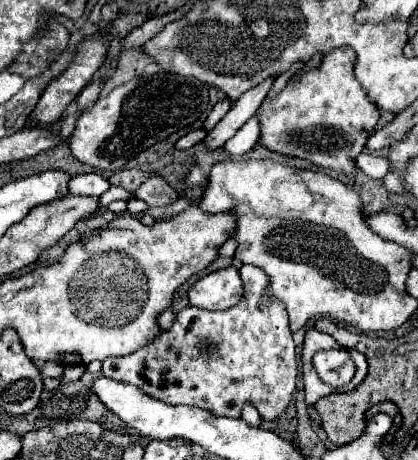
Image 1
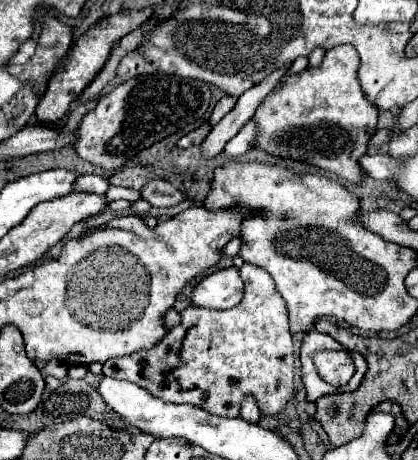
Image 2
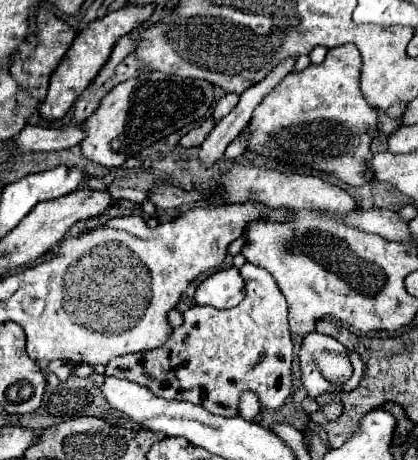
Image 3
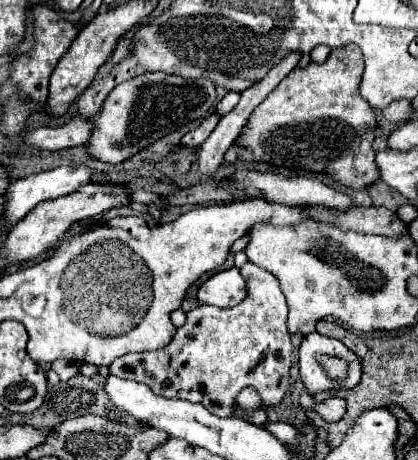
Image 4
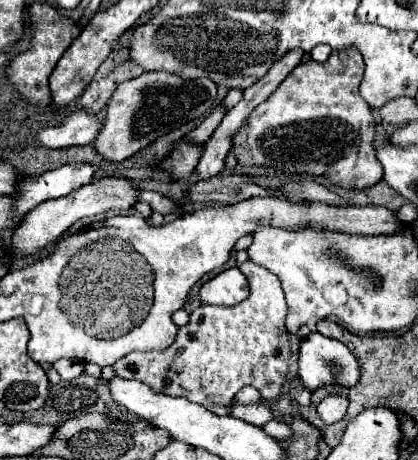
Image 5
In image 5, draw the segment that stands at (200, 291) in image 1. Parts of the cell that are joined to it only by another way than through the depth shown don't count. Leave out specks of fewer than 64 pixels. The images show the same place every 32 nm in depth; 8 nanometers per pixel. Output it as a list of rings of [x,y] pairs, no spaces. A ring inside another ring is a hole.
[[[230,268],[208,280],[200,290],[200,300],[204,304],[234,306],[246,300],[250,294],[248,280],[238,268]]]

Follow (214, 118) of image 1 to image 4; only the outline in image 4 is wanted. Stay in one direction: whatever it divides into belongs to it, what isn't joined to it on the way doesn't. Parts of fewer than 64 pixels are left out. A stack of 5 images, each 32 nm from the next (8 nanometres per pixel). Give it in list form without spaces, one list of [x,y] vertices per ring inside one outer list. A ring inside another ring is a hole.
[[[228,92],[228,94],[220,100],[220,104],[216,106],[216,110],[220,110],[222,116],[224,116],[224,114],[228,114],[228,112],[238,104],[238,100],[240,100],[240,92]]]

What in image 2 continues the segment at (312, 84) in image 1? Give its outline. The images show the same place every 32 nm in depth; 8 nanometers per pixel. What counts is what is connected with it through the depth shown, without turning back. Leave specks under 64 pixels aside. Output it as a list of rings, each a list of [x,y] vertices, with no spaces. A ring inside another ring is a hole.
[[[346,44],[328,50],[320,66],[306,68],[300,74],[286,76],[284,82],[278,88],[274,88],[262,100],[260,108],[256,108],[254,112],[254,122],[258,130],[252,146],[278,158],[308,162],[326,172],[334,172],[352,184],[358,184],[364,176],[364,170],[360,168],[360,156],[366,156],[370,136],[376,132],[376,122],[378,122],[378,108],[366,100],[360,88],[358,66],[360,66],[360,56],[356,48]]]

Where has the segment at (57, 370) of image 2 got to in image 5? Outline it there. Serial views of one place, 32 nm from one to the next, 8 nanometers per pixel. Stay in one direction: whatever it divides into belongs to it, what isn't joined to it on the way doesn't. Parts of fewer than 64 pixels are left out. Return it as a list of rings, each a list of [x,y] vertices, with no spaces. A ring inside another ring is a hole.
[[[58,360],[58,362],[54,362],[54,368],[62,376],[62,380],[68,380],[68,378],[80,376],[86,366],[82,362],[76,362],[76,360]]]

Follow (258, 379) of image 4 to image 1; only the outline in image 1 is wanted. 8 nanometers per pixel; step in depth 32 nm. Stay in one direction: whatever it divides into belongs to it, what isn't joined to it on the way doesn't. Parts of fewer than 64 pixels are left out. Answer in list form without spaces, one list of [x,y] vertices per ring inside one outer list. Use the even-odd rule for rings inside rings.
[[[244,264],[240,268],[240,276],[244,282],[244,296],[236,306],[222,312],[202,310],[196,306],[184,308],[182,312],[178,312],[176,324],[170,330],[162,332],[148,346],[132,352],[130,356],[104,360],[102,374],[106,378],[130,382],[144,390],[148,396],[164,400],[168,404],[194,404],[212,412],[214,416],[240,418],[244,402],[252,402],[264,420],[278,418],[286,410],[294,394],[296,376],[296,350],[292,332],[288,328],[288,314],[282,302],[276,298],[262,304],[270,286],[268,274],[264,270]]]

